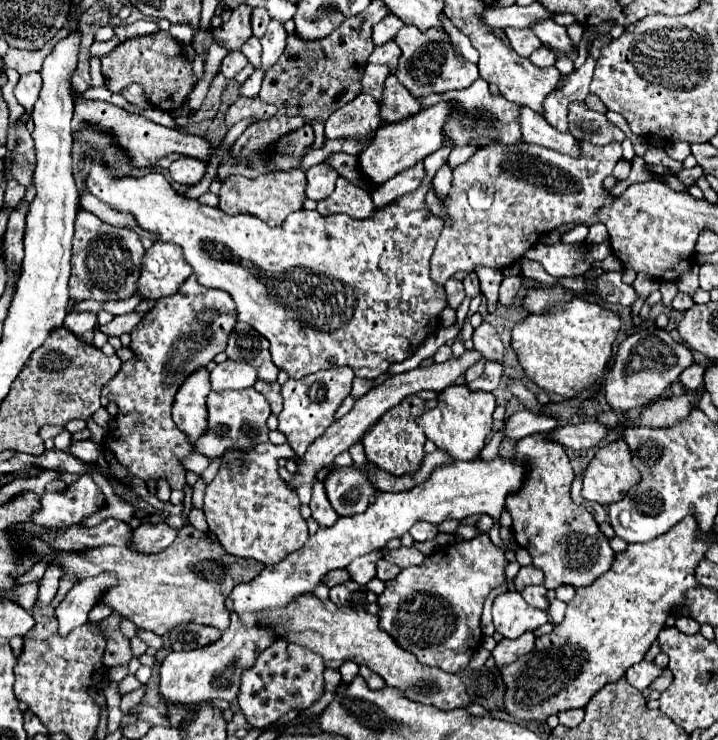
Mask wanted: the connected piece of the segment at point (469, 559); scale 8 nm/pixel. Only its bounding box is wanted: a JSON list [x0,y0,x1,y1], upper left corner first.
[378,534,506,672]

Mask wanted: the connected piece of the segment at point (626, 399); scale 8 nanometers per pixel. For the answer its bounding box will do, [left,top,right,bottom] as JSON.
[604,326,694,412]

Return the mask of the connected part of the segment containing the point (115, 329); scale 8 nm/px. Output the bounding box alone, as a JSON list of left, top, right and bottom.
[100,312,144,336]

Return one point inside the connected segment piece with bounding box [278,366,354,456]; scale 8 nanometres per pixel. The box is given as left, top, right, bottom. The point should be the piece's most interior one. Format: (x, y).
(310, 403)

